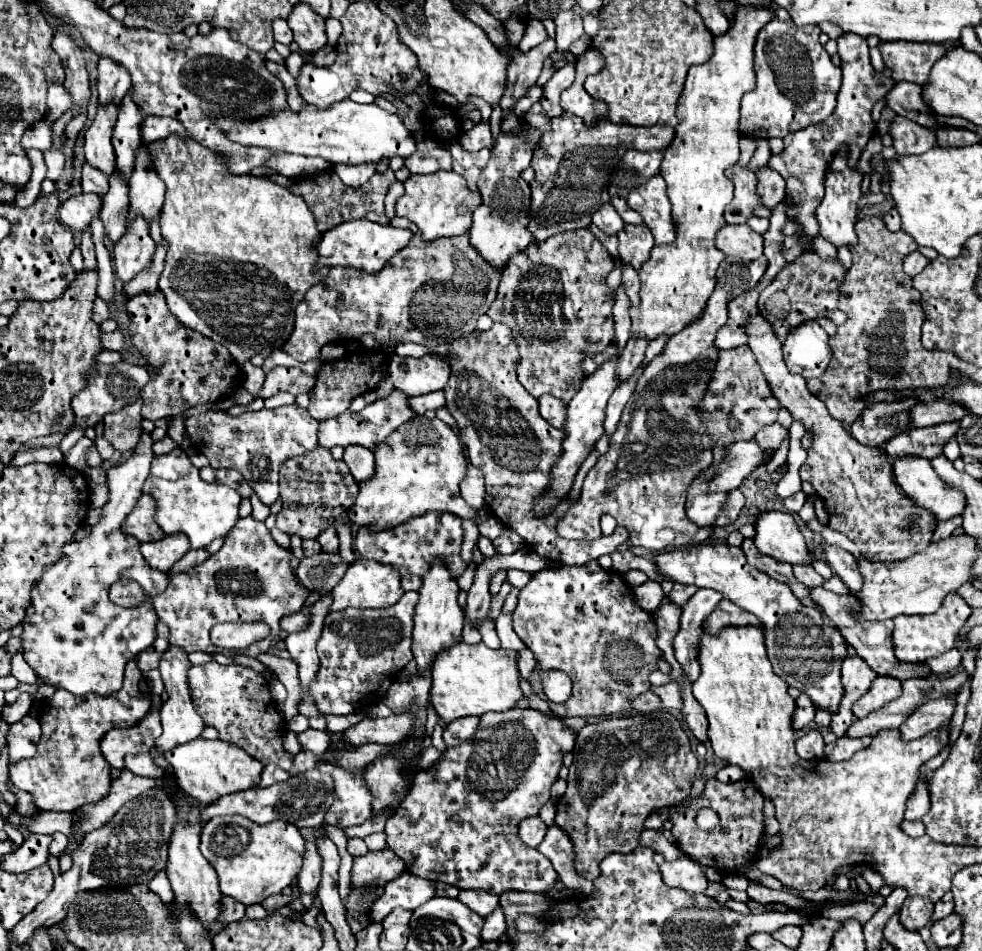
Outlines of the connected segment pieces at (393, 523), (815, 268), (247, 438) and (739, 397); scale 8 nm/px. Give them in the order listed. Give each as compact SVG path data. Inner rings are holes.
M415 415L413 421L395 429L389 439L377 445L375 473L359 483L359 495L349 511L349 521L357 527L369 527L381 531L403 525L413 517L421 517L429 511L447 511L461 519L475 521L477 513L471 509L461 493L459 483L467 475L465 455L459 445L459 437L441 419L427 419Z
M801 253L795 263L785 265L773 279L773 283L761 291L757 301L759 313L771 323L779 341L785 341L787 333L803 321L817 319L825 311L835 309L839 301L839 285L845 279L845 271L839 261L825 261L817 253Z
M281 405L275 409L245 411L231 417L223 411L199 413L185 421L191 445L209 459L213 469L231 467L239 473L247 473L247 483L265 505L273 505L279 499L279 467L285 459L313 451L317 443L319 421L309 417L307 409L293 405Z
M747 345L729 351L719 351L705 397L699 405L703 429L715 441L715 445L729 447L735 441L753 439L759 429L777 421L777 411L779 411L779 401L769 393L769 385L753 353L749 353ZM731 419L737 423L737 427L731 427L729 423Z

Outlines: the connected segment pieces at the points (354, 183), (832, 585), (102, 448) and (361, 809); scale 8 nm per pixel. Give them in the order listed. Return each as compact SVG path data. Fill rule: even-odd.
M335 165L335 173L345 185L357 189L369 181L369 177L375 173L375 167L377 165Z
M834 575L831 579L825 581L823 587L826 590L832 591L839 595L849 594L849 589L837 575Z
M103 423L95 427L95 431L97 431L97 439L95 439L95 445L97 445L97 451L101 453L101 457L103 457L105 461L109 461L115 449L113 449L113 445L111 445L111 443L109 443L109 441L103 437L103 427L105 427Z
M319 763L317 767L323 773L331 773L335 779L335 803L325 815L327 825L347 829L371 819L373 795L365 785L363 773L345 773L341 767L331 763Z

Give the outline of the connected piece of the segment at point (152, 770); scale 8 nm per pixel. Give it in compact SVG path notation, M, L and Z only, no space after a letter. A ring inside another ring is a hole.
M141 753L141 755L127 755L125 757L125 763L127 763L127 769L133 771L135 775L141 775L141 777L155 777L155 779L161 779L161 775L165 775L165 771L155 765L155 761L151 759L151 753Z

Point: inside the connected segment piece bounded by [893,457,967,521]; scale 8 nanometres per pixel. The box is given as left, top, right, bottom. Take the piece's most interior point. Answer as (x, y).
(915, 475)

